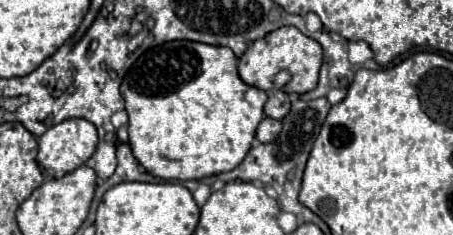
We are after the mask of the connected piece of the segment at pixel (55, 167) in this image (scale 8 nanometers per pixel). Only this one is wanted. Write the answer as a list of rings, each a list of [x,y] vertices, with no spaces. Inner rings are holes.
[[[67,119],[47,129],[38,139],[37,163],[43,169],[45,179],[63,177],[81,167],[97,147],[97,129],[87,119]]]

